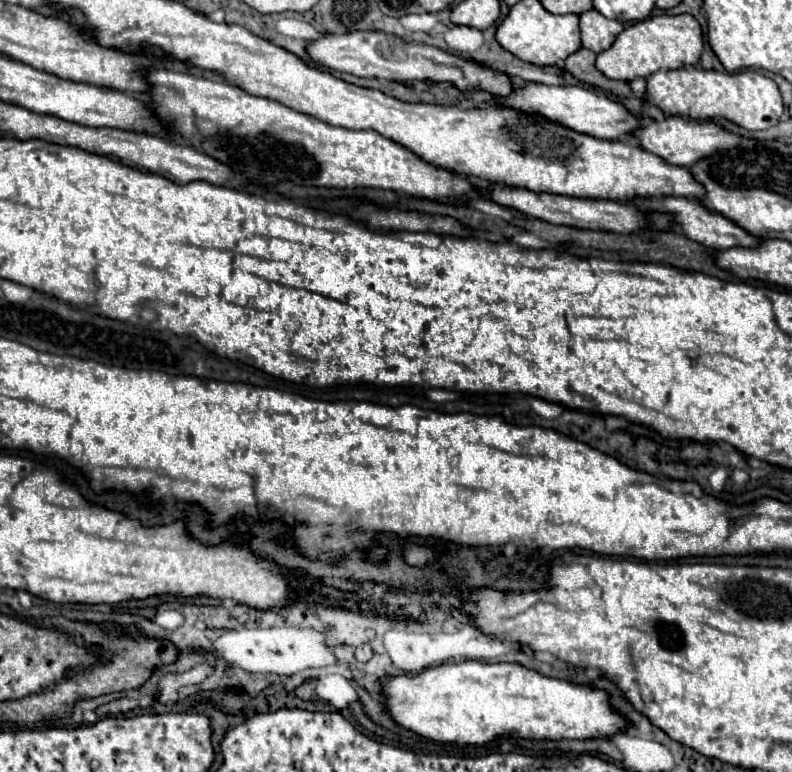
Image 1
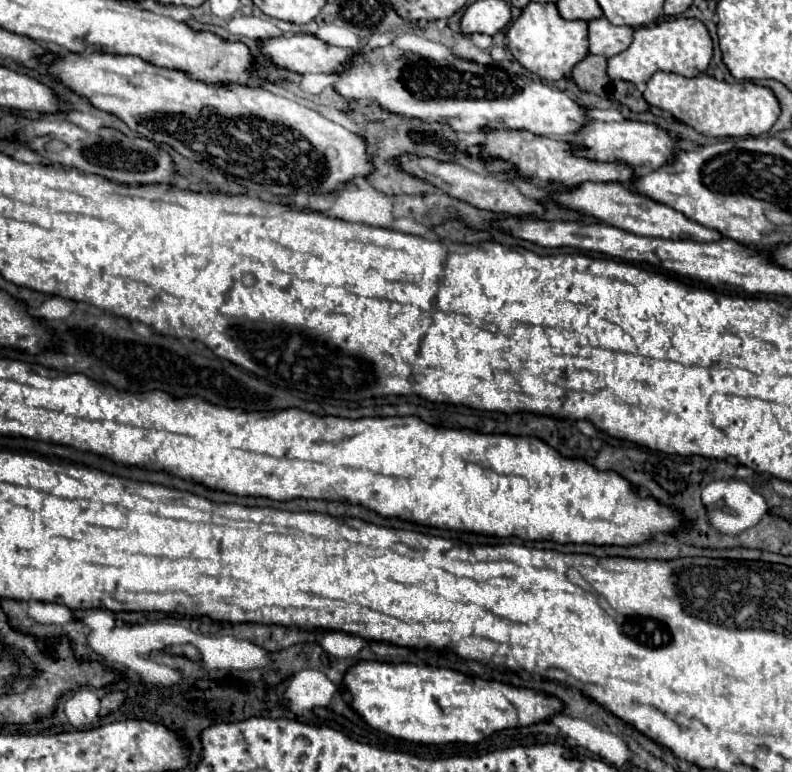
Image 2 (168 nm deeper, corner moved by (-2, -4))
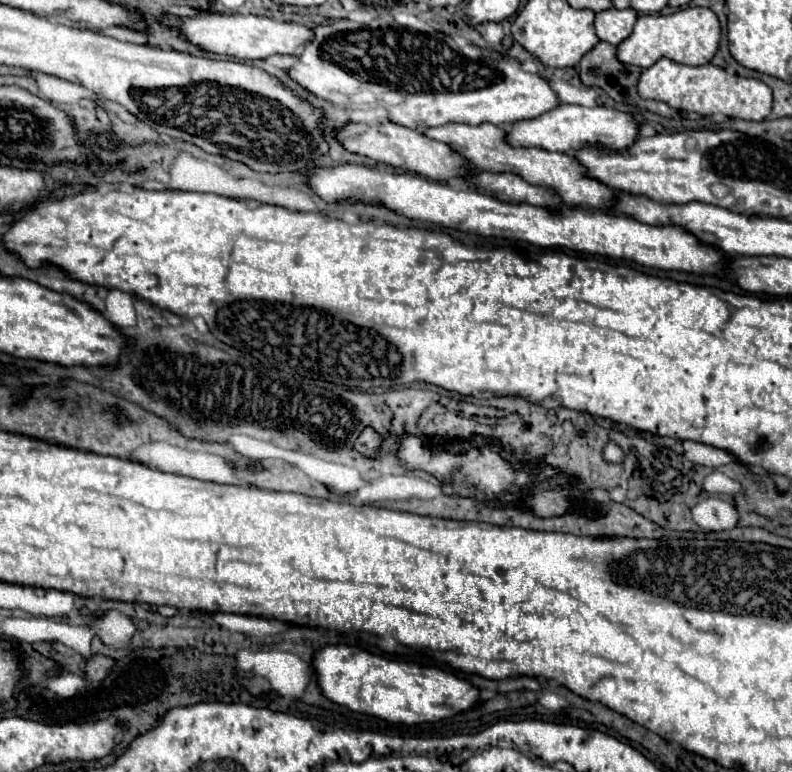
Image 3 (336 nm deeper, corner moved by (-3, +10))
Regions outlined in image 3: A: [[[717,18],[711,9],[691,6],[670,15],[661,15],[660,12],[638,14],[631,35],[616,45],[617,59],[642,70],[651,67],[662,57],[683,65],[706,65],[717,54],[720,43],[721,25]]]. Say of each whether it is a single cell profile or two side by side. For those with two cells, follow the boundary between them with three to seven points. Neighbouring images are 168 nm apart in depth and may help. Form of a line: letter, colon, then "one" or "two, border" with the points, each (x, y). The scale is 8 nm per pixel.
A: one

